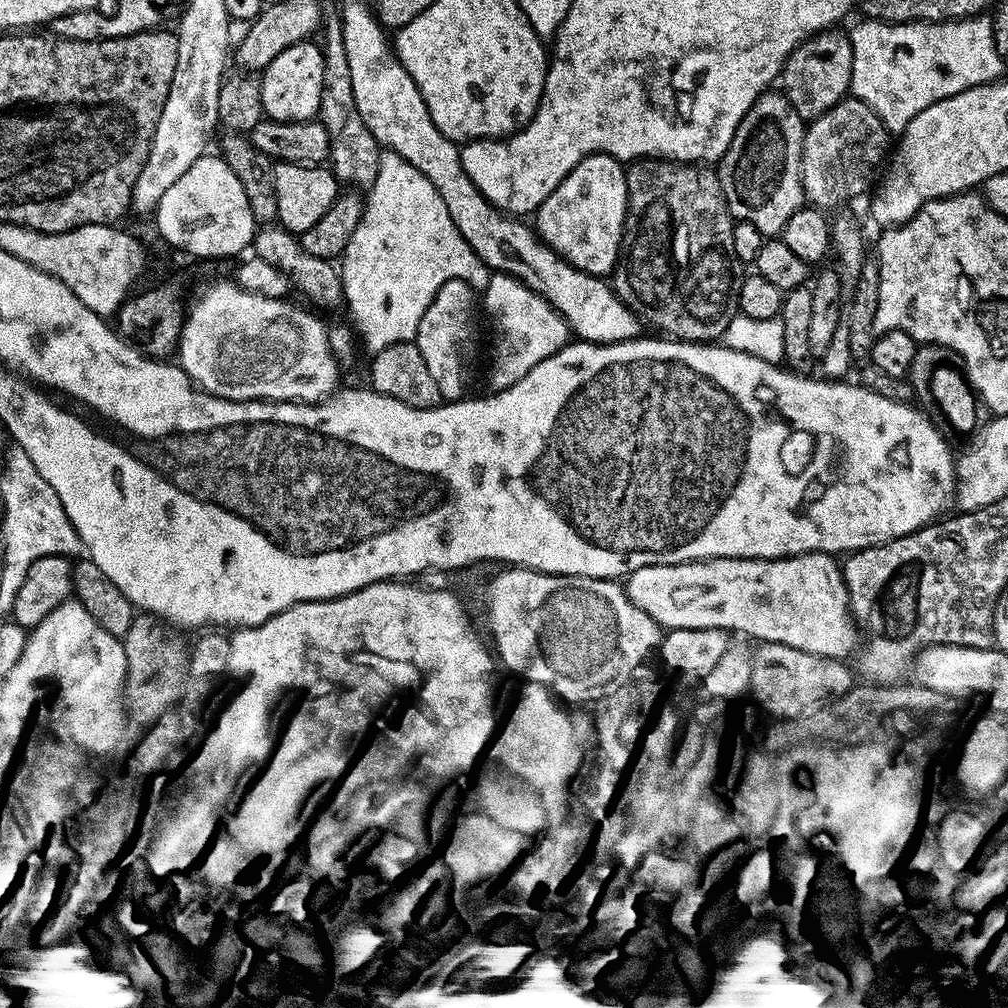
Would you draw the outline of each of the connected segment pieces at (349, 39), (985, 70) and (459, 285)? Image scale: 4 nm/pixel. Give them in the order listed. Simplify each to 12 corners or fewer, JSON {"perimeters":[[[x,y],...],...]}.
{"perimeters":[[[367,3],[339,9],[354,104],[492,272],[590,344],[641,335],[607,279],[474,186]],[[991,19],[850,32],[850,92],[889,130],[1001,79]],[[451,280],[415,343],[445,401],[461,399],[477,289]]]}

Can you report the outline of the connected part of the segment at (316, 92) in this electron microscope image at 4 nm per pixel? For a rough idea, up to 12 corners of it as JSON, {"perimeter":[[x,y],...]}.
{"perimeter":[[303,42],[259,77],[269,120],[320,111],[324,54]]}

